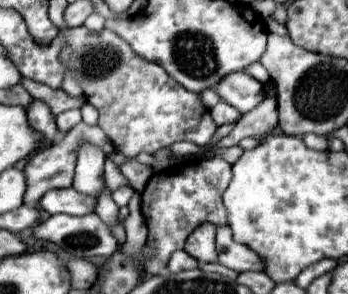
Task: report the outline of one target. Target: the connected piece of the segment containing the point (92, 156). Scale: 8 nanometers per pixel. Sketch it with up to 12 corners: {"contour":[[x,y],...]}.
{"contour":[[82,145],[72,187],[98,201],[106,155]]}

